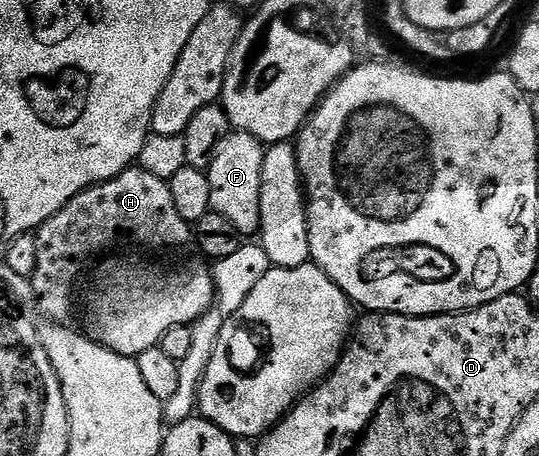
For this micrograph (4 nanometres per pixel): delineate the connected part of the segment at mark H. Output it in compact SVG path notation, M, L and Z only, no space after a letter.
M136 164L73 196L73 200L69 200L69 204L65 204L61 212L49 216L49 220L39 225L34 235L37 240L37 268L30 278L33 302L39 305L44 319L63 324L68 321L71 305L75 302L75 281L90 258L95 258L102 250L111 250L122 242L132 242L135 246L152 246L155 250L163 250L166 246L183 246L192 241L193 226L192 223L181 220L181 215L177 213L170 181L161 176L153 176L153 172L145 172L142 166Z

